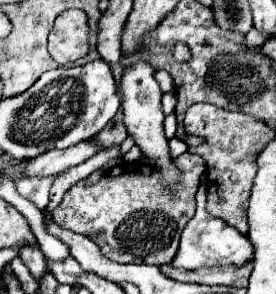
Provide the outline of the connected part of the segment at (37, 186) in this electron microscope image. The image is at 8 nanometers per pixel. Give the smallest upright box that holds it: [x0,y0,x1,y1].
[16,176,58,210]

